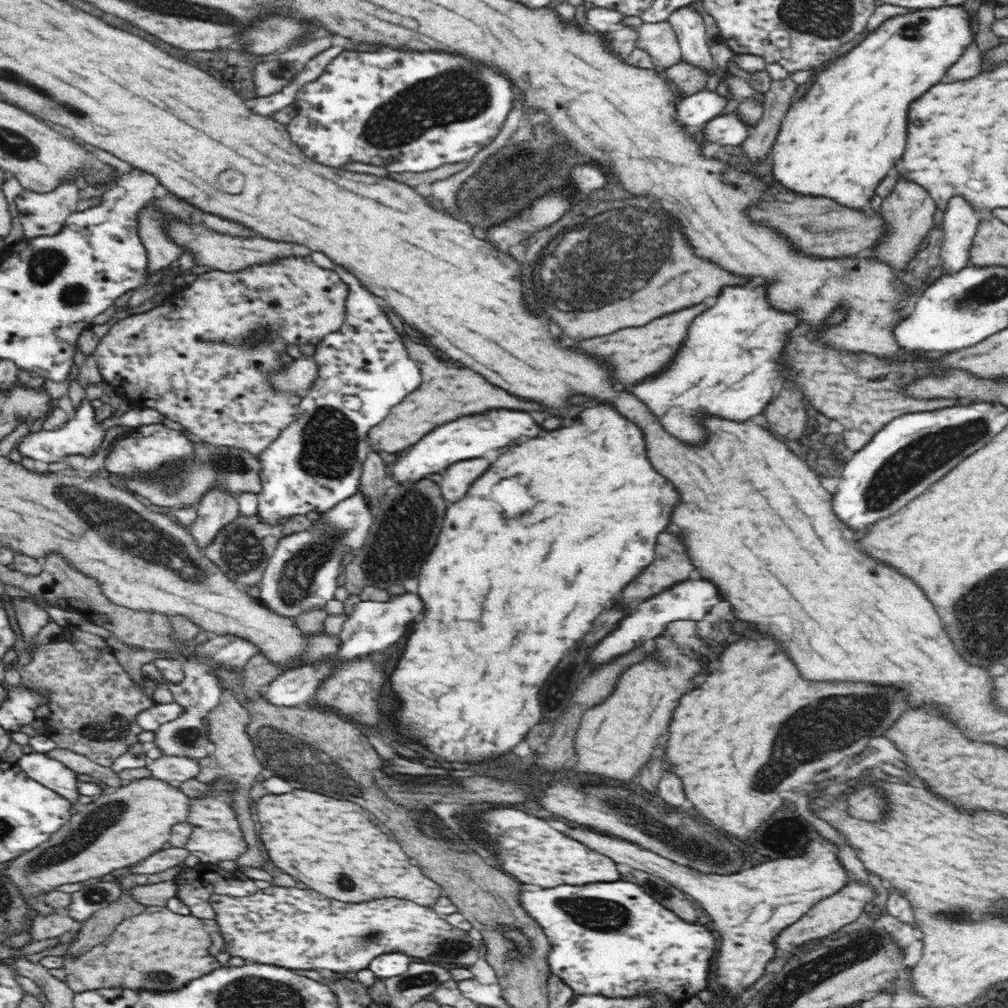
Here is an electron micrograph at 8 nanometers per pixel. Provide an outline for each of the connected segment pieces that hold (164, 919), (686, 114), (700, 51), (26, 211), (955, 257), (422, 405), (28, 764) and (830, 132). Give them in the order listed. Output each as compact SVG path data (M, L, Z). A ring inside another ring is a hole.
M146 907L141 914L124 920L110 938L82 957L65 958L67 983L75 994L112 987L156 992L178 990L190 980L220 968L216 958L208 958L212 940L204 926L202 919L175 914L167 907Z
M702 89L691 95L683 96L678 102L676 108L676 120L682 126L702 126L712 118L717 117L724 107L728 99L720 96L716 91Z
M692 5L675 10L668 17L668 23L676 33L681 48L681 60L693 64L708 74L718 70L710 54L711 42L706 35L702 15Z
M72 179L54 190L29 194L23 189L14 200L23 226L24 238L52 236L63 229L66 219L78 208L78 186Z
M960 196L948 202L943 212L944 234L939 255L943 274L954 274L970 264L970 246L981 217L982 213Z
M412 343L408 348L408 354L420 366L422 386L418 386L418 390L414 390L412 394L408 394L408 398L396 404L390 410L388 417L368 432L368 445L374 451L400 453L412 447L420 438L424 438L432 430L432 426L440 426L460 416L468 416L468 414L476 414L492 408L542 410L542 406L536 402L528 402L518 396L506 394L502 388L490 384L486 378L482 378L470 368L448 366L448 360L438 360L422 344Z
M32 752L32 754L23 754L17 764L30 778L36 779L40 784L57 792L69 800L73 806L78 802L80 791L78 791L77 772L70 770L62 762L54 760L44 753Z
M962 6L918 9L885 20L850 52L829 62L808 92L790 103L771 150L772 176L792 192L832 198L838 204L862 210L875 196L880 180L888 176L890 168L904 154L910 102L938 84L972 40L968 14Z

